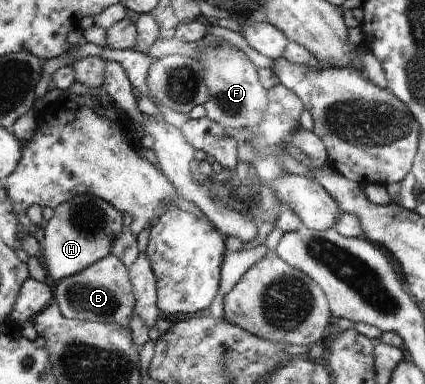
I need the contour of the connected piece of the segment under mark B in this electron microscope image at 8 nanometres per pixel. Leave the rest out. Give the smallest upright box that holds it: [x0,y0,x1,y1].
[52,254,135,326]

